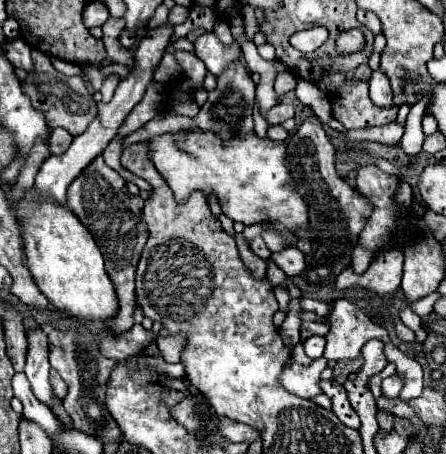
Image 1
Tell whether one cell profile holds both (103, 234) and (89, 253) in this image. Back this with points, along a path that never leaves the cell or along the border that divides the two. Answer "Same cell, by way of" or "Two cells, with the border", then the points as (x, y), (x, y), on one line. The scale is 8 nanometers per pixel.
Two cells, with the border (66, 206), (89, 230), (93, 239), (95, 239), (95, 243), (99, 246), (101, 253), (104, 255), (105, 269), (115, 286), (119, 299)

